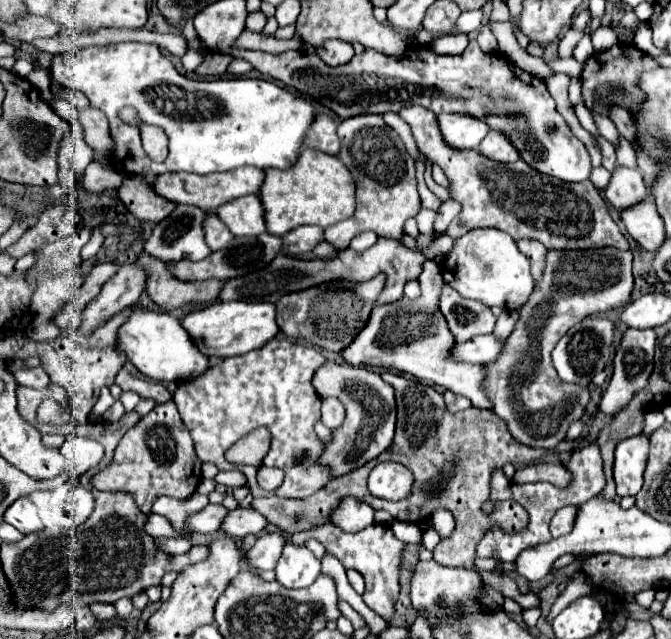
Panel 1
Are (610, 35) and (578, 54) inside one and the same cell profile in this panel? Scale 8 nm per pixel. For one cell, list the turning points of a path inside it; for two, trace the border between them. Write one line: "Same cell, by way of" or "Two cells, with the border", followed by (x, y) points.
Two cells, with the border (590, 33), (590, 36), (592, 37), (592, 46), (594, 46), (594, 52)

